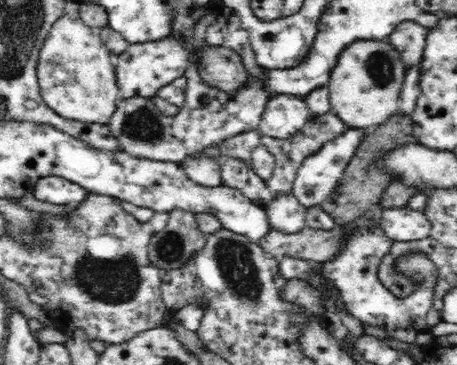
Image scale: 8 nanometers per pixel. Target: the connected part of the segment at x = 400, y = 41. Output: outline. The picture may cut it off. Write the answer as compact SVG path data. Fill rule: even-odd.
M405 20L396 26L386 40L400 51L408 69L415 66L417 62L421 62L427 37L427 27L421 26L421 23L414 20Z

